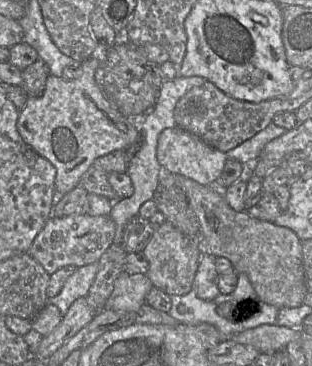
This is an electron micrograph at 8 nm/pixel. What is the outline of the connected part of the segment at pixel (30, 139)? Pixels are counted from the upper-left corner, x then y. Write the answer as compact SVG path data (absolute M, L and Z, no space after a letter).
M94 55L80 65L81 74L71 80L49 75L42 95L28 98L17 121L22 140L56 169L55 190L61 194L76 187L98 157L126 150L136 143L140 129L134 119L128 119L104 97L102 87L95 81L101 55Z

